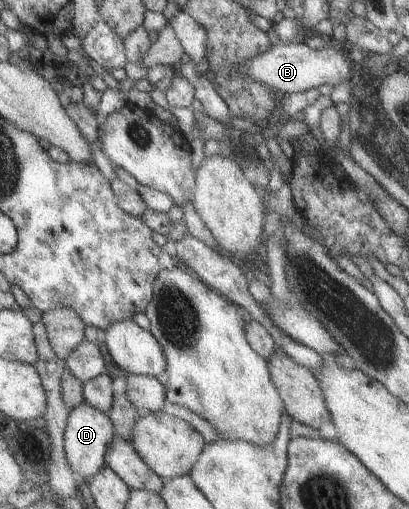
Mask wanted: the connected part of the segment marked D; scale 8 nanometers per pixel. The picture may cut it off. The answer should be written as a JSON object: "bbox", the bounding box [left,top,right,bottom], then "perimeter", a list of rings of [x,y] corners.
{"bbox":[63,402,114,481],"perimeter":[[[82,402],[82,404],[70,411],[63,435],[63,444],[66,461],[80,481],[90,479],[94,474],[98,473],[98,470],[105,466],[106,460],[104,456],[111,440],[114,438],[114,426],[111,419],[102,410]]]}

